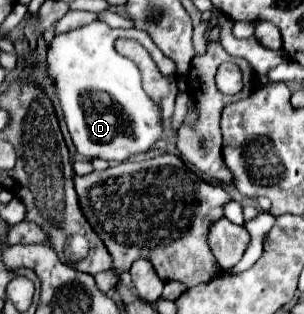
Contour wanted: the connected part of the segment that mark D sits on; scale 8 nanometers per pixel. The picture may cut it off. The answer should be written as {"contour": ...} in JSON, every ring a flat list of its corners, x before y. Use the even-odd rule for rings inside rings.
{"contour":[[99,20,55,36,47,52,47,78,57,92,75,148,87,158,103,158,107,162,123,162,133,154,147,152,163,130,159,106,145,96,135,62,113,48,115,38,135,38,147,48,163,74,175,72,175,64,155,46,147,32,111,28]]}

